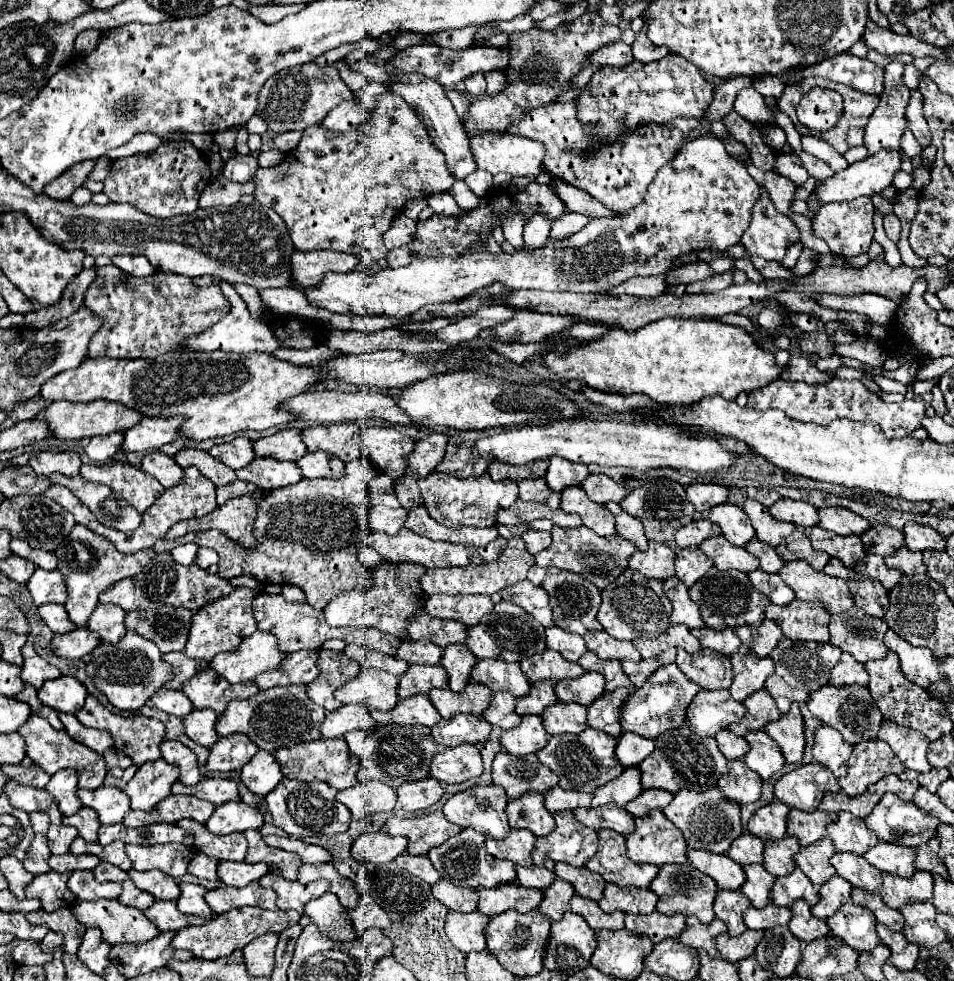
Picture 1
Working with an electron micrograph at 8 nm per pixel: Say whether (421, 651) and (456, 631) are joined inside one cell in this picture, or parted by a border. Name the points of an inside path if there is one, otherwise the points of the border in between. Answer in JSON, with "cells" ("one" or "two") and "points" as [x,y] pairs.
{"cells":"two","points":[[408,639],[414,641],[423,639],[429,642],[434,642],[437,646],[440,646],[444,649]]}

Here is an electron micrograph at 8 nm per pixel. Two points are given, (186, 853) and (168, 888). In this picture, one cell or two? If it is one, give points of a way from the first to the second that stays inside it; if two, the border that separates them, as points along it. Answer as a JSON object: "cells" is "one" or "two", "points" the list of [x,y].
{"cells":"two","points":[[132,869],[138,871],[149,871],[152,869],[160,870],[165,874],[169,874],[169,876],[172,876],[176,881],[178,881]]}

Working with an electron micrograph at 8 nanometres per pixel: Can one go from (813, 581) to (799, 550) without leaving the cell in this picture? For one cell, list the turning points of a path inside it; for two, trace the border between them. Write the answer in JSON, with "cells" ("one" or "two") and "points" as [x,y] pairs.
{"cells":"two","points":[[785,561],[804,560],[812,566],[812,569],[817,570],[817,572],[823,571]]}

